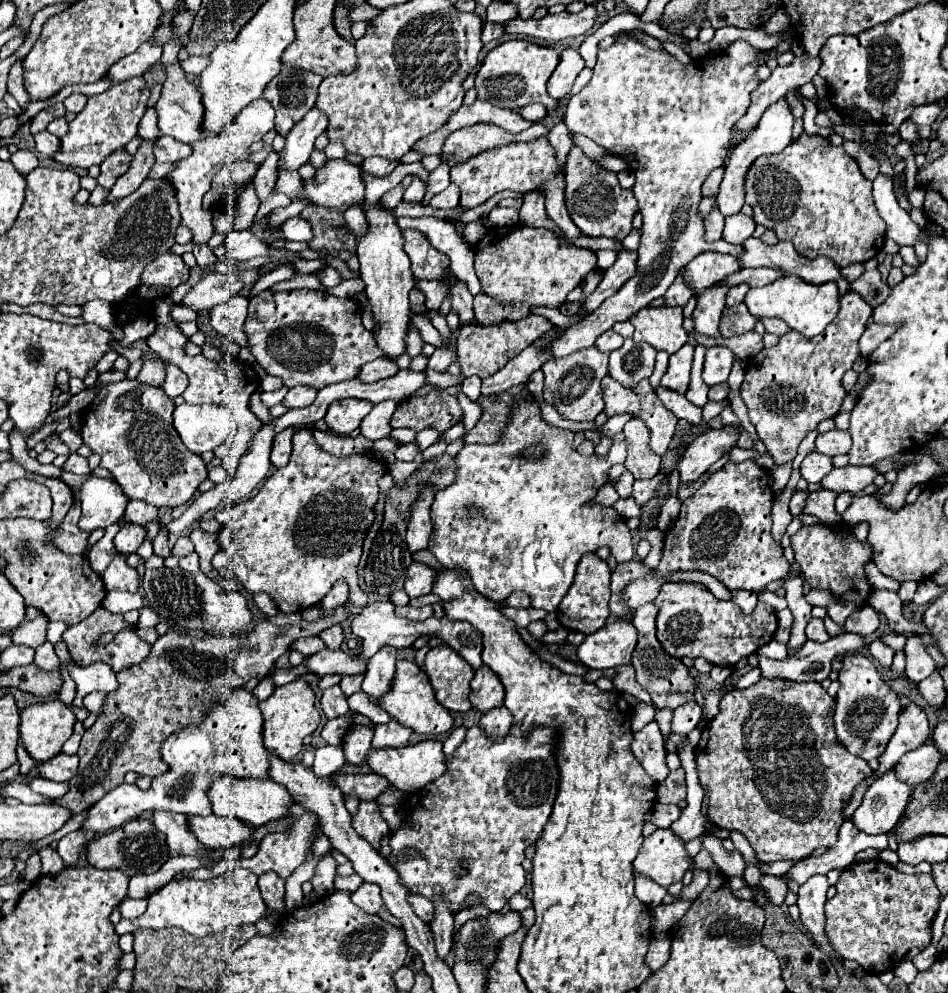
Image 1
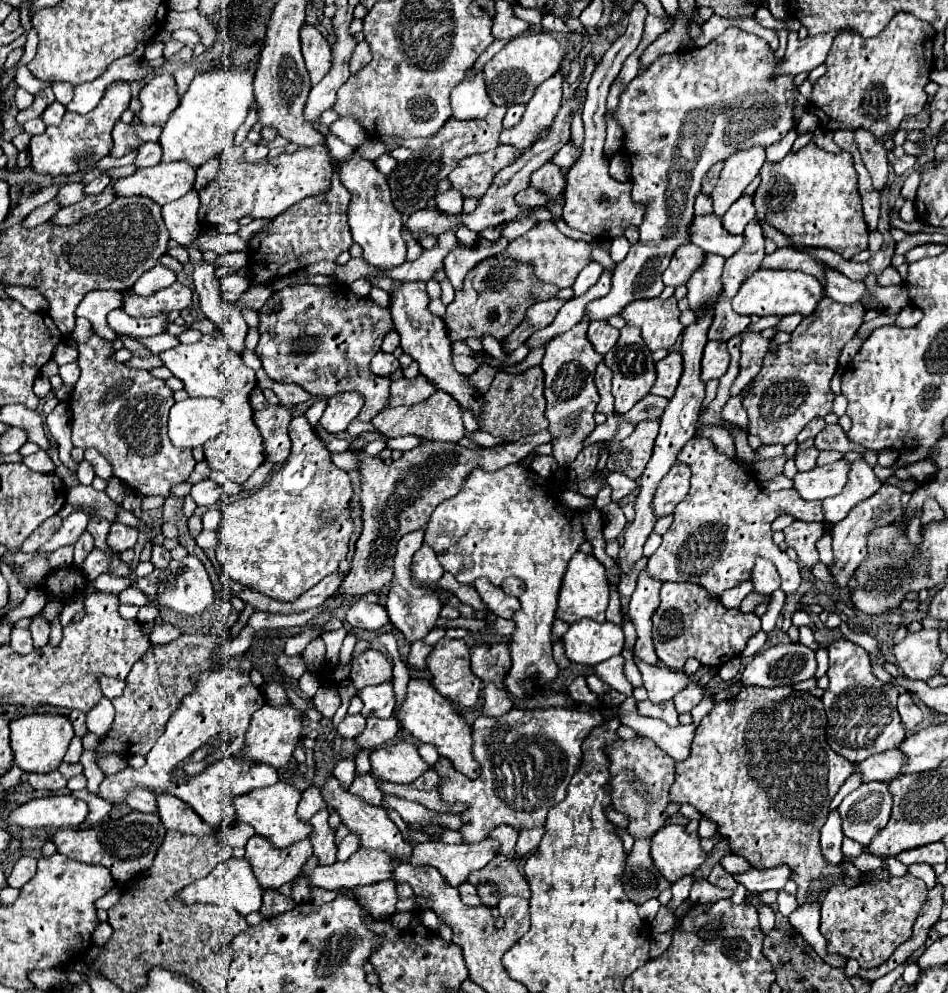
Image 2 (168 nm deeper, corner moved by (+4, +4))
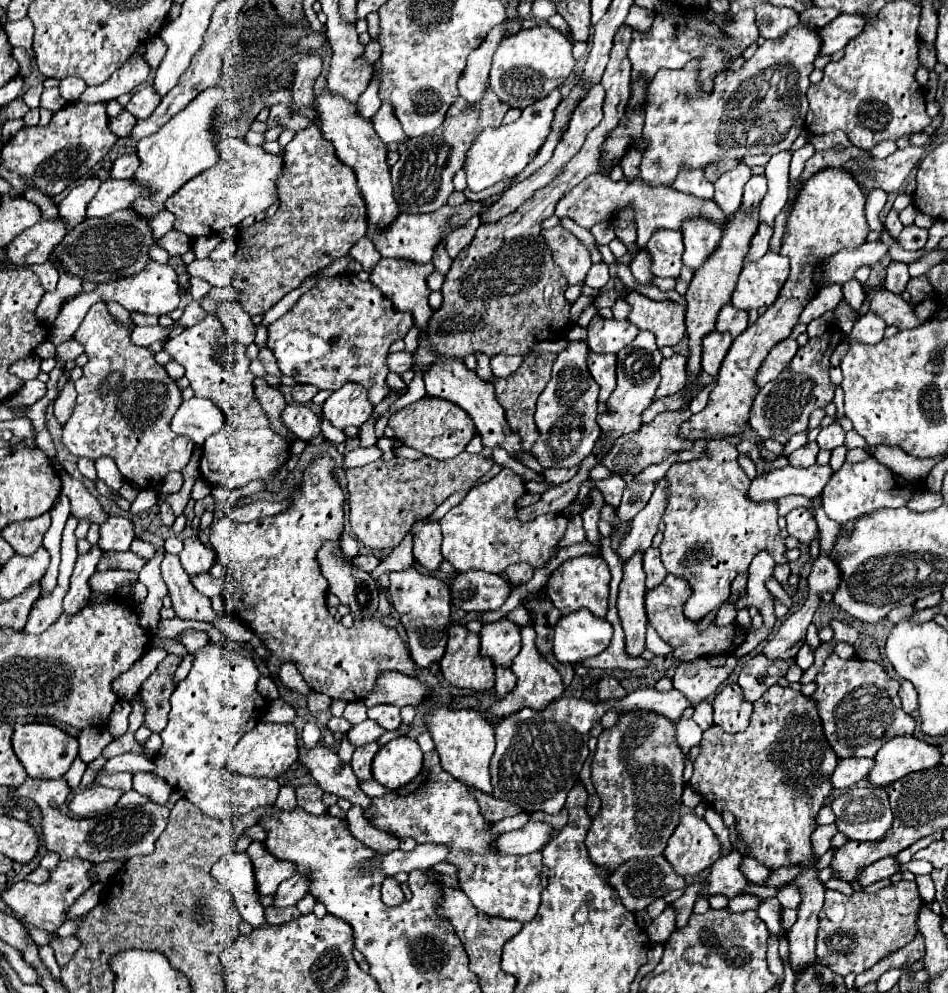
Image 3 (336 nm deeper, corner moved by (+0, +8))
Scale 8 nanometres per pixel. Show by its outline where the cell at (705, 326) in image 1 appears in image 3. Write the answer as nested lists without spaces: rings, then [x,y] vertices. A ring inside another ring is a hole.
[[[703,216],[683,220],[681,234],[683,234],[683,264],[697,270],[699,264],[713,252],[715,244],[721,240],[721,224],[717,220],[709,220]]]

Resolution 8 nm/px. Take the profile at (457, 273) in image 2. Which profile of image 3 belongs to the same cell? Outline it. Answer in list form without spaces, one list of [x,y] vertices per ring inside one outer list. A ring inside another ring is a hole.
[[[473,216],[471,220],[467,220],[465,224],[461,224],[461,226],[455,226],[449,234],[447,234],[447,244],[445,244],[445,248],[447,248],[447,252],[449,252],[449,256],[457,256],[469,242],[471,242],[471,238],[475,236],[475,230],[479,228],[479,216]]]

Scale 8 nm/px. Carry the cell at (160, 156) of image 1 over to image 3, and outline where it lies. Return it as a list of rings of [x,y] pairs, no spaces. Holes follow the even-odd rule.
[[[135,152],[123,154],[115,160],[109,178],[113,180],[121,180],[121,178],[131,178],[135,174],[135,168],[139,168],[139,160],[135,160]]]

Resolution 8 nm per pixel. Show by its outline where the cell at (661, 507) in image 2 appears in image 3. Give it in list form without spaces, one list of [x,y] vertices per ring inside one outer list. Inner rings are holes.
[[[659,480],[649,504],[633,518],[631,532],[619,542],[617,556],[623,564],[637,552],[645,552],[651,546],[651,540],[657,534],[657,524],[665,510],[665,490],[667,490],[667,482]]]

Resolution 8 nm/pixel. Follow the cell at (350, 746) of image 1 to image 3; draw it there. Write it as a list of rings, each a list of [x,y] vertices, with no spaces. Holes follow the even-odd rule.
[[[355,700],[355,702],[349,702],[347,708],[345,708],[345,714],[343,714],[351,724],[357,724],[357,722],[363,722],[367,720],[367,706],[363,704],[363,700]]]

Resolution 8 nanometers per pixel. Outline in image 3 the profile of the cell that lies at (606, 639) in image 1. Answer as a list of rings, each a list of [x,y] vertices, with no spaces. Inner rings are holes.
[[[587,608],[569,612],[555,624],[553,654],[561,664],[573,664],[601,654],[613,636],[607,620],[595,618]]]

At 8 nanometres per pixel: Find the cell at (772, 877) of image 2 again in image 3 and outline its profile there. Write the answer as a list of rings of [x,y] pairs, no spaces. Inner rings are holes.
[[[737,850],[717,860],[711,866],[711,874],[703,882],[705,886],[699,890],[699,898],[711,898],[717,894],[727,898],[737,896],[739,890],[747,886],[747,878],[741,874],[739,862],[741,862],[741,854]]]

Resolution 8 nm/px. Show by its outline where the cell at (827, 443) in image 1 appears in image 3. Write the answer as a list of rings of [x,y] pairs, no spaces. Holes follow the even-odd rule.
[[[837,422],[823,428],[817,436],[817,444],[823,450],[835,450],[837,446],[843,446],[843,442],[845,442],[845,430]]]

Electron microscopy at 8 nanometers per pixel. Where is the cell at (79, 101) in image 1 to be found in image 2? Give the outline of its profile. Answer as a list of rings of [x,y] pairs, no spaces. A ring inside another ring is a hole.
[[[55,82],[53,84],[53,94],[55,94],[55,98],[57,98],[59,104],[67,106],[69,100],[73,98],[73,86],[69,82]]]

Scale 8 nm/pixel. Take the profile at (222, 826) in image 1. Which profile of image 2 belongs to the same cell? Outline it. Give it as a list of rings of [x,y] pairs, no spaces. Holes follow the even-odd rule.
[[[157,796],[157,800],[159,800],[159,818],[165,828],[193,836],[205,836],[215,832],[215,828],[203,822],[203,818],[197,816],[197,812],[191,810],[183,800],[175,796]]]

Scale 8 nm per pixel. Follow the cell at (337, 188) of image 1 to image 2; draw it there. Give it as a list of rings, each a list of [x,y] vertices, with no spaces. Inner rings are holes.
[[[317,144],[311,148],[299,148],[293,154],[283,154],[279,158],[265,158],[259,162],[245,162],[243,160],[243,148],[233,146],[223,150],[221,156],[223,170],[219,176],[203,186],[199,190],[201,208],[199,208],[199,222],[205,224],[205,220],[213,226],[239,220],[243,216],[251,218],[275,218],[281,212],[285,212],[295,202],[307,198],[325,194],[331,186],[331,176],[335,172],[335,164],[331,160],[329,148],[325,144]]]

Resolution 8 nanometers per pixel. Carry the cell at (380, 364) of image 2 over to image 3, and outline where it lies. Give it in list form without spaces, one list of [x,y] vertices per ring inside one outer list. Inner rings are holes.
[[[395,352],[395,354],[389,354],[387,364],[389,364],[389,370],[391,372],[397,372],[397,374],[407,372],[413,366],[413,354],[411,352]]]

